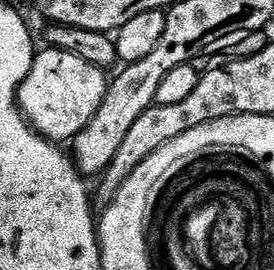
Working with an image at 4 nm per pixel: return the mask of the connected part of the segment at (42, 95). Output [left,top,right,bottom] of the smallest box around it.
[18,48,107,144]

